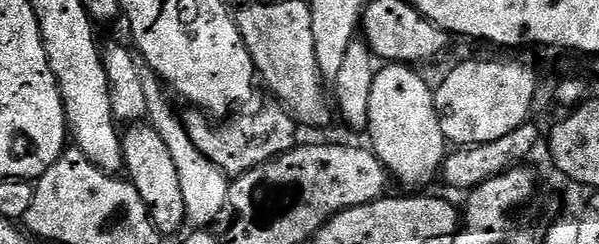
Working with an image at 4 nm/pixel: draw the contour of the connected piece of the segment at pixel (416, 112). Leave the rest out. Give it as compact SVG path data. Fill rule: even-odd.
M386 63L376 69L371 86L371 110L367 136L373 139L371 150L381 159L381 165L394 181L406 184L406 189L421 190L424 184L438 179L441 165L447 155L447 141L437 117L437 107L433 101L434 89L420 76L416 67L407 64Z

